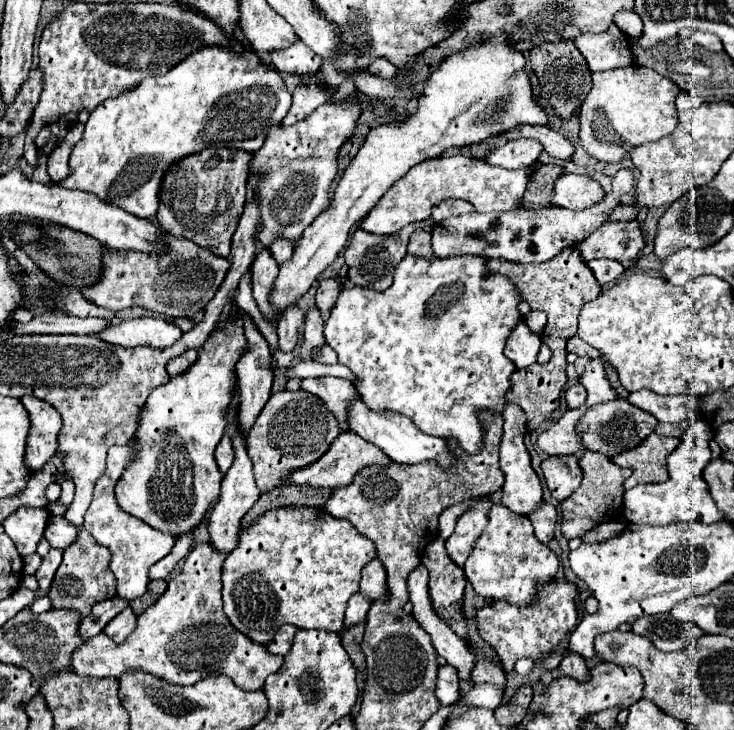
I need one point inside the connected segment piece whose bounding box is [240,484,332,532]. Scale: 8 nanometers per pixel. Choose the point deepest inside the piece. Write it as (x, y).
(287, 495)

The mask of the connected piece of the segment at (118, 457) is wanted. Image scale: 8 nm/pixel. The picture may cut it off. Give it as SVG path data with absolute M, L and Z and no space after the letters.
M130 440L124 446L112 446L108 450L108 466L106 472L102 474L102 478L97 480L92 504L88 508L88 512L84 514L84 528L96 538L96 542L104 548L110 550L112 560L110 560L110 570L116 576L116 596L132 602L140 596L146 594L148 590L148 570L152 564L156 564L158 560L162 560L164 556L170 554L170 550L176 544L176 536L160 532L148 524L144 524L142 520L136 520L136 516L126 516L126 512L116 506L116 494L114 488L120 480L120 476L124 474L124 468L128 468L128 464L136 458L136 448L134 442Z

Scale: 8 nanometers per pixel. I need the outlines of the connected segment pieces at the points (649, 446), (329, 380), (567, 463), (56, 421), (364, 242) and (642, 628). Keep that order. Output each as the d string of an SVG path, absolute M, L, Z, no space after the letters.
M652 432L636 448L616 454L612 462L622 468L632 470L632 476L624 482L624 490L634 488L636 484L642 484L642 482L644 484L666 482L668 480L666 456L676 450L678 442L680 442L678 438L666 438L666 436L658 436L656 432Z
M334 376L306 378L302 380L302 390L324 400L326 408L332 412L332 416L336 416L338 428L342 432L348 432L348 408L352 400L358 400L358 392L350 380Z
M576 456L546 458L542 462L542 474L544 474L546 484L550 488L550 494L558 502L562 502L570 494L574 494L580 486L580 480L582 480L582 472L580 472Z
M24 396L22 404L30 414L30 434L26 440L24 466L36 474L56 454L56 434L62 428L62 418L52 406L34 396Z
M428 218L402 228L398 234L388 234L388 236L368 234L368 232L358 228L352 234L352 240L350 240L350 244L346 246L346 252L344 252L344 260L346 260L346 266L348 266L348 280L352 284L358 284L358 286L364 286L364 288L372 288L376 292L378 290L386 290L392 284L396 266L406 256L406 246L408 246L408 240L410 240L412 232L418 229L431 232L433 226L434 222Z
M656 614L656 616L644 616L638 618L632 624L632 632L638 636L646 636L656 644L658 650L672 652L682 650L692 640L698 640L704 636L698 624L692 622L680 622L672 618L670 614Z

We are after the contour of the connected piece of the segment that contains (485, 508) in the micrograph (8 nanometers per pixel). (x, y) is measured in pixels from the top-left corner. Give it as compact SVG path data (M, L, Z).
M488 496L480 500L472 500L468 510L458 516L454 534L446 540L448 554L458 566L464 566L468 556L472 554L474 542L480 538L482 530L488 524L488 512L492 508L492 500Z

